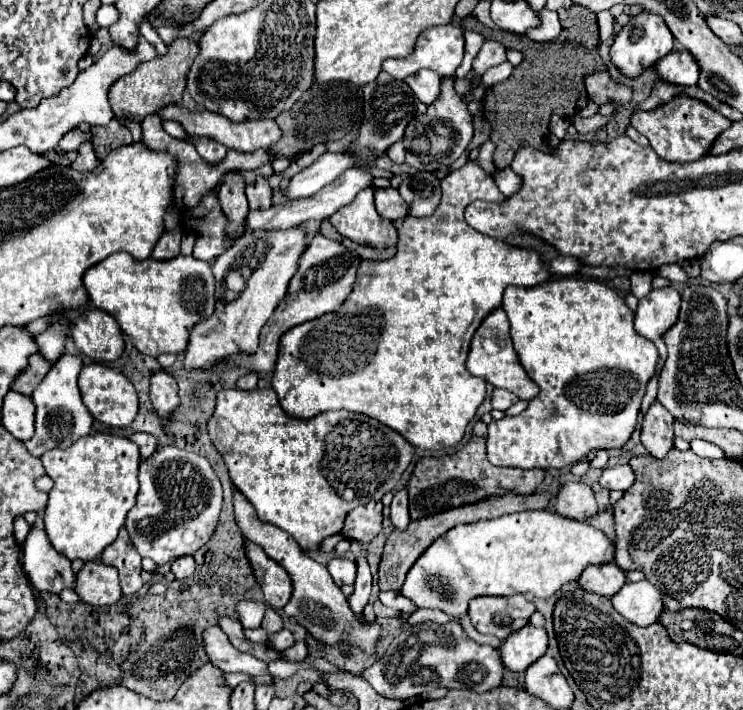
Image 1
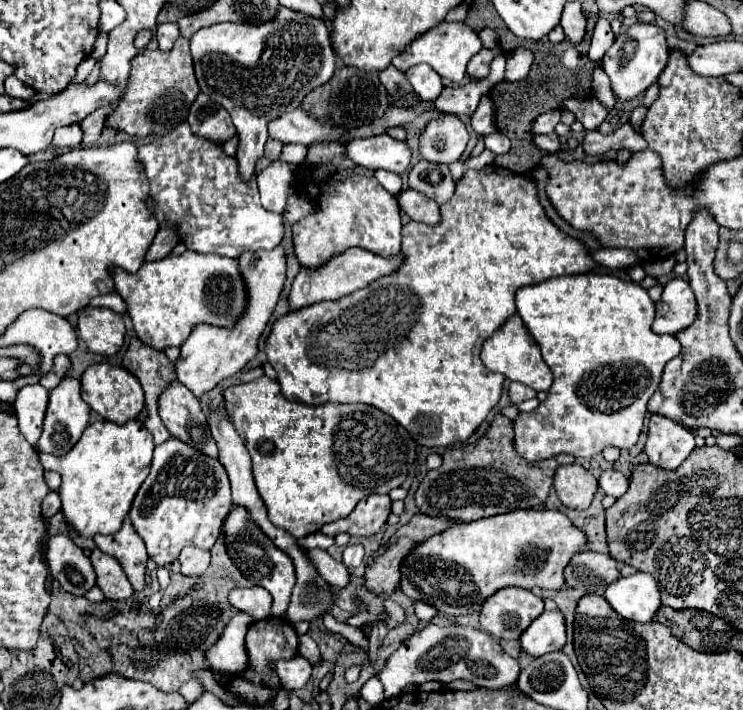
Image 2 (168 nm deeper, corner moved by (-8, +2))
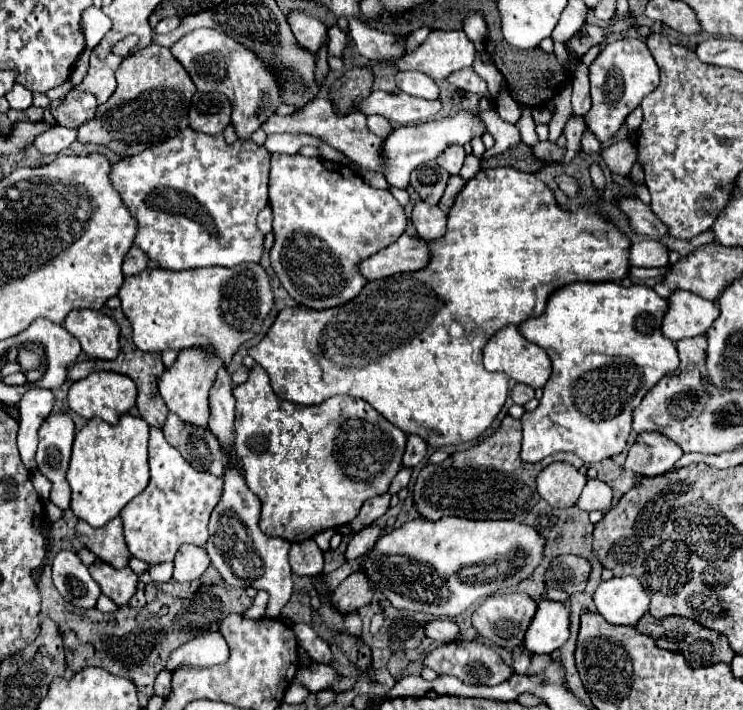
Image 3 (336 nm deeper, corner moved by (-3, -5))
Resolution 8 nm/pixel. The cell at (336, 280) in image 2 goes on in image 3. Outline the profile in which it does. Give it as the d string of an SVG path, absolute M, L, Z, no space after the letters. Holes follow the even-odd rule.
M402 235L394 245L358 263L358 271L366 281L384 279L394 273L418 271L428 263L428 249L422 239Z

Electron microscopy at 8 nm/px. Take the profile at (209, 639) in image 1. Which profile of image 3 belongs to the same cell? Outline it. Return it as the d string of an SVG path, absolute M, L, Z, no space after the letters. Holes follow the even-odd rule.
M314 663L306 669L298 669L296 679L310 691L310 693L318 693L322 689L328 689L328 685L336 679L336 671L330 665L320 665Z

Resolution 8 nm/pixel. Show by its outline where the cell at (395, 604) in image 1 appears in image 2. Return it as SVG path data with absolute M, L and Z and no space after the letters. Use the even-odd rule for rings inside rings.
M415 602L415 614L417 614L417 618L419 620L423 620L423 622L429 622L435 614L437 614L437 610L433 608L433 606L429 606L429 604L423 604L423 602Z

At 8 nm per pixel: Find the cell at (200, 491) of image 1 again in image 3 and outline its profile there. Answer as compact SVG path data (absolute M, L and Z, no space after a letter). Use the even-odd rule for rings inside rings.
M150 429L148 443L150 483L136 495L120 513L124 537L132 557L148 565L174 561L178 549L188 543L204 547L208 541L208 519L222 497L222 477L206 471L196 471L162 435L160 429Z

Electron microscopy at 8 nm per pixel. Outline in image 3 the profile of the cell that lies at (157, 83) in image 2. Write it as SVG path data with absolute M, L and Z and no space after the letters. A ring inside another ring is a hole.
M152 43L146 49L136 49L134 53L126 55L116 71L116 81L118 87L110 101L106 105L98 107L98 117L94 121L86 121L84 125L78 127L78 141L82 143L96 143L112 149L114 153L122 157L132 157L152 145L158 145L174 135L178 135L182 129L188 127L188 109L190 109L190 99L196 93L196 87L186 73L186 69L180 65L180 61L172 55L168 47L160 47Z

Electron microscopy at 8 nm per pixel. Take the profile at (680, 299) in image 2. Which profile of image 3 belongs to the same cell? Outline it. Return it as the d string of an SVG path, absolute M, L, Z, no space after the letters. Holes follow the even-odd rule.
M676 289L666 301L668 309L662 319L662 335L674 343L706 333L720 313L712 301L692 291Z

